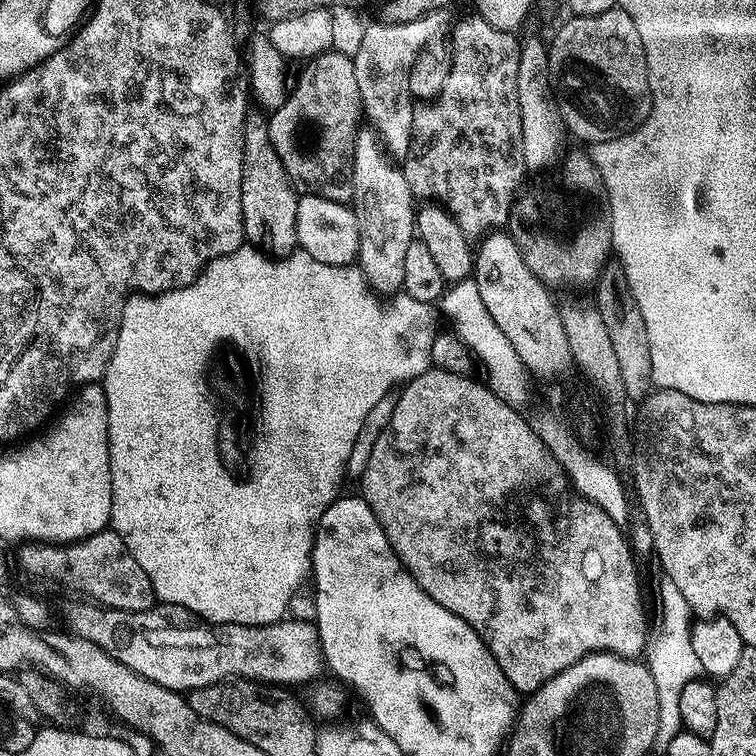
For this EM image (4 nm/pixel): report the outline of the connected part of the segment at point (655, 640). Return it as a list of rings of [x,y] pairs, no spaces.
[[[667,582],[661,584],[660,612],[664,615],[664,632],[658,633],[657,636],[655,633],[651,637],[646,648],[646,663],[654,678],[654,687],[658,690],[658,726],[660,729],[656,735],[656,744],[667,746],[682,730],[678,714],[678,698],[682,695],[682,686],[686,686],[686,682],[697,679],[703,673],[703,668],[691,646],[694,617],[692,611],[688,609],[686,598],[678,594],[673,584]]]

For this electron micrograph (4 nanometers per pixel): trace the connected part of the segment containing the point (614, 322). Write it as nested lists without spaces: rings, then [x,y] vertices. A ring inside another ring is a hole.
[[[619,257],[605,259],[603,270],[598,274],[594,307],[606,324],[610,339],[617,355],[618,368],[621,370],[622,384],[629,401],[638,404],[653,389],[653,363],[650,359],[649,335],[642,312],[634,301],[633,294],[626,282],[625,268]]]

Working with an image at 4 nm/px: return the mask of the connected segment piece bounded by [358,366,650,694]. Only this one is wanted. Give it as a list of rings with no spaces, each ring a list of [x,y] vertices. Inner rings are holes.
[[[435,366],[429,367],[428,371],[415,376],[413,380],[407,381],[399,389],[400,396],[395,397],[396,405],[394,406],[394,414],[390,417],[389,425],[382,430],[377,440],[367,449],[368,461],[364,464],[364,477],[360,480],[359,495],[370,506],[370,510],[374,510],[374,518],[378,518],[378,522],[382,526],[382,530],[386,534],[386,538],[390,542],[390,546],[394,550],[394,554],[403,562],[408,573],[416,579],[418,586],[422,586],[422,590],[426,590],[426,594],[430,594],[430,598],[434,598],[434,602],[438,602],[438,606],[442,606],[446,610],[450,610],[450,614],[454,614],[458,618],[462,618],[462,622],[466,622],[480,636],[480,641],[488,647],[490,654],[494,654],[494,658],[498,662],[498,666],[502,670],[502,674],[506,674],[506,678],[511,682],[513,688],[520,694],[531,694],[541,688],[543,684],[550,678],[554,678],[558,674],[562,674],[562,670],[566,670],[570,666],[574,666],[574,662],[578,662],[584,656],[590,656],[593,652],[612,652],[615,656],[623,656],[625,658],[636,658],[645,651],[646,645],[650,640],[650,631],[648,632],[648,620],[644,617],[644,600],[640,597],[640,576],[636,573],[636,560],[632,557],[632,552],[628,549],[628,544],[624,541],[624,536],[620,533],[621,525],[610,518],[606,514],[606,510],[602,510],[601,506],[582,497],[575,491],[569,483],[567,474],[562,466],[555,460],[554,454],[540,441],[538,434],[532,428],[531,423],[527,419],[523,420],[521,413],[515,408],[511,408],[501,398],[496,397],[487,383],[471,380],[471,375],[461,374],[458,372],[448,372],[445,368]]]

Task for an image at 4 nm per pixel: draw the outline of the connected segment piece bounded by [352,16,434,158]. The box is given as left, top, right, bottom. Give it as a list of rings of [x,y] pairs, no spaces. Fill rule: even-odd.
[[[423,16],[405,24],[375,22],[360,36],[360,45],[352,56],[358,78],[358,94],[363,115],[377,137],[386,145],[389,157],[404,158],[412,147],[412,110],[414,98],[408,92],[408,75],[417,54],[426,47],[424,32],[432,28],[432,16]]]

